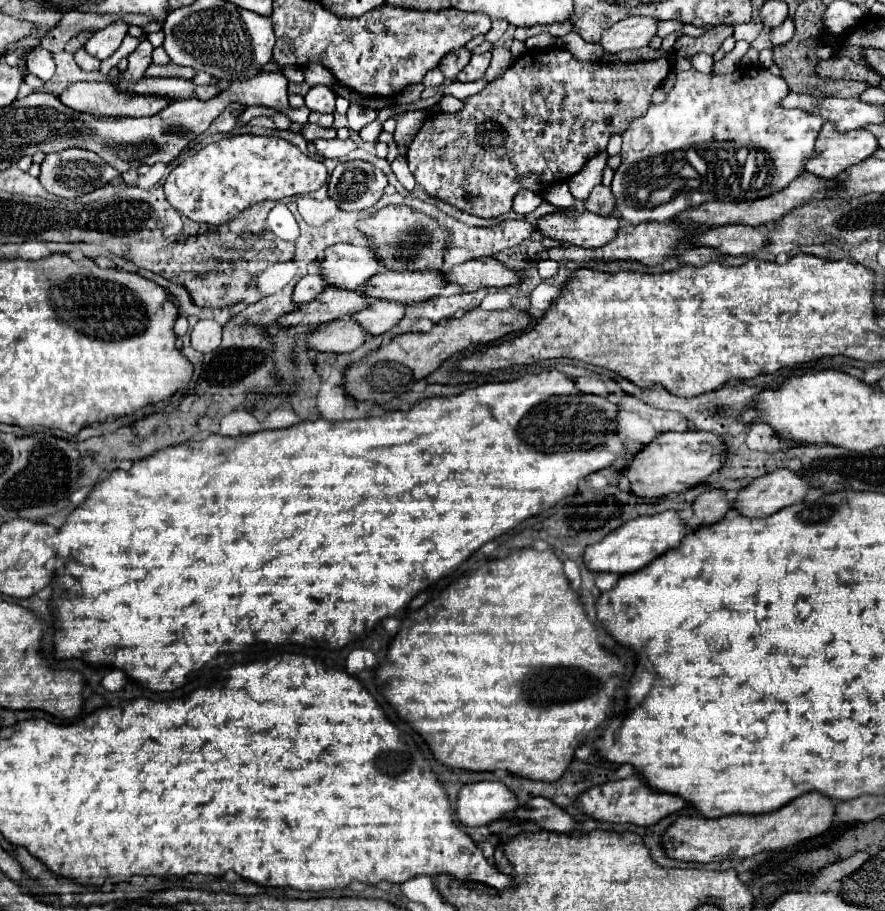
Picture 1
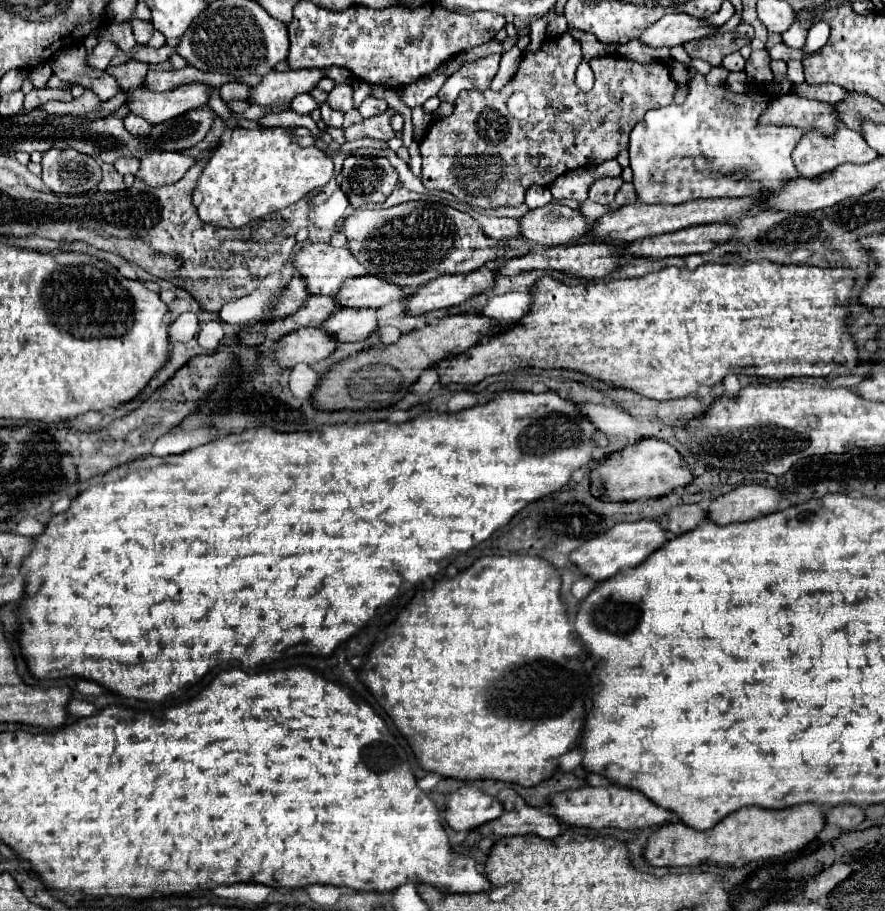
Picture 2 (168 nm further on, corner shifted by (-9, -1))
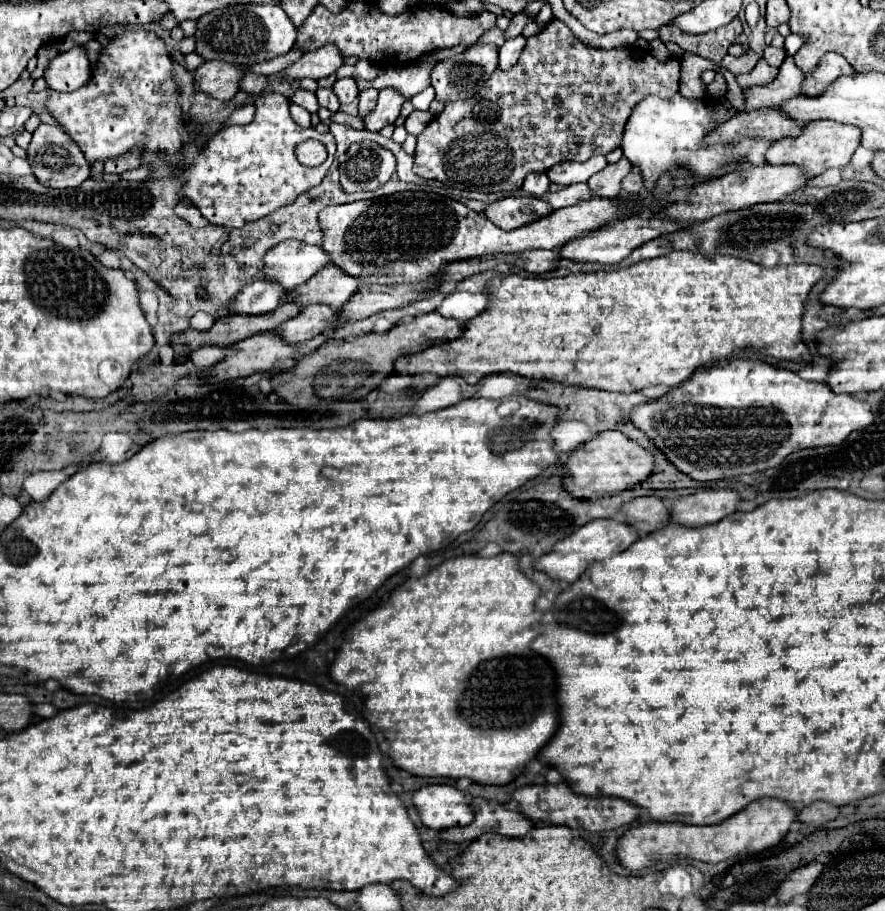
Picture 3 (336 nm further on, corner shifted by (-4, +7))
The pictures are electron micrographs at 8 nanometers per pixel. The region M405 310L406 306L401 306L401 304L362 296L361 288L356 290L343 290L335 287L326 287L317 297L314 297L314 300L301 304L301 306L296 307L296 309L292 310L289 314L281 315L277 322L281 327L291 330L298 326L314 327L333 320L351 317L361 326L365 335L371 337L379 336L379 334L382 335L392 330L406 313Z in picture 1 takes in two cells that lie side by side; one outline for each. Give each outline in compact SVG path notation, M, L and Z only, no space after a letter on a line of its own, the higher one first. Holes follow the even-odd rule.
M326 287L314 300L301 304L291 313L281 315L278 324L287 329L328 323L350 317L369 305L372 299L362 296L362 289L343 290Z
M372 299L369 305L350 317L357 321L365 335L379 336L392 330L404 316L406 306L387 300Z

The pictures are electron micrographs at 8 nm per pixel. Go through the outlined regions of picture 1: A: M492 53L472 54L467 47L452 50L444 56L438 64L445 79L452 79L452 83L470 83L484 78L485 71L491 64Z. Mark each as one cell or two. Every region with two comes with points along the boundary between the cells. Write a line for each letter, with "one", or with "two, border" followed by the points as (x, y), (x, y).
A: two, border (472, 54), (469, 61), (451, 78)

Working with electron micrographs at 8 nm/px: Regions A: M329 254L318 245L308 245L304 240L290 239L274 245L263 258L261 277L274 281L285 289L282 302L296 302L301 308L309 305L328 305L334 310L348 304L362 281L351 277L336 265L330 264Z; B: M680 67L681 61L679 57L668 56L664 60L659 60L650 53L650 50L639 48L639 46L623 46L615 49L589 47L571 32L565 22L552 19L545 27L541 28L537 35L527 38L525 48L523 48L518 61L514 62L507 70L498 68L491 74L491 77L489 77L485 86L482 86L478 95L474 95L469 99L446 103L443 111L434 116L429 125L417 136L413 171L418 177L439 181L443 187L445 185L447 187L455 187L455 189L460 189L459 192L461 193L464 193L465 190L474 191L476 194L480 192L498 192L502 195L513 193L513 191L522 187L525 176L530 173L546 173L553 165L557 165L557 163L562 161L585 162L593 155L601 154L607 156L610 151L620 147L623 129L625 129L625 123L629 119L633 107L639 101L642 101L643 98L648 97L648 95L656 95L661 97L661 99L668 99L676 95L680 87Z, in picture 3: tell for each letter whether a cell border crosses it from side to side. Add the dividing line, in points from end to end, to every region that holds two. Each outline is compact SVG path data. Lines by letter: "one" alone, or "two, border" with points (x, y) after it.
A: two, border (329, 264), (320, 268), (298, 287), (285, 292)
B: one

